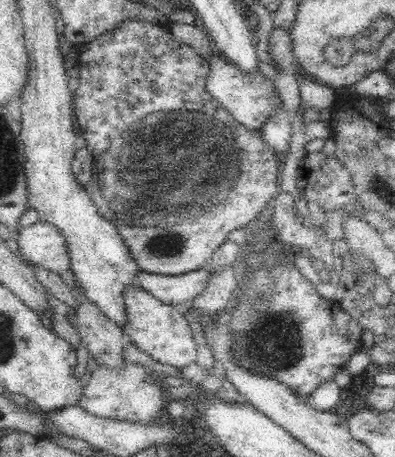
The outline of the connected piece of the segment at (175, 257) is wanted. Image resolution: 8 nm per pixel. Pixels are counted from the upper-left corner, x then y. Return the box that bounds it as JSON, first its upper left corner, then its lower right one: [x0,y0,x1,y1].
[72,18,281,276]

